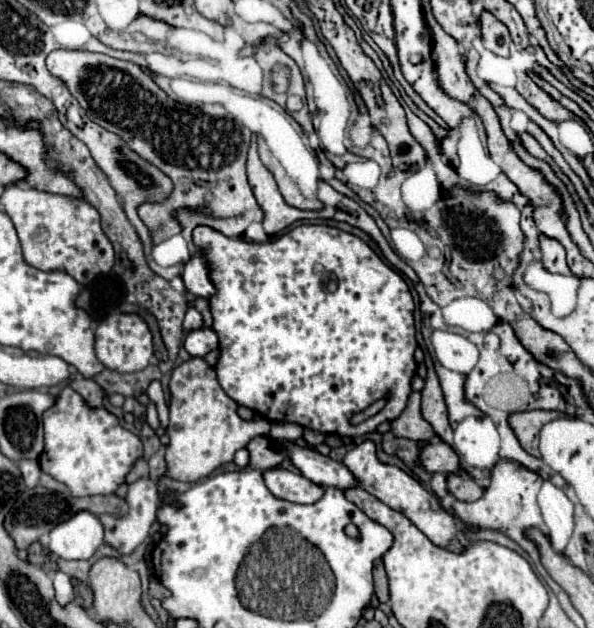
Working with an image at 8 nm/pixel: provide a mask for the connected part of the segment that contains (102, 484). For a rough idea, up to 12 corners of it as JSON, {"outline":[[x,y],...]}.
{"outline":[[73,388],[43,416],[43,472],[113,494],[141,440]]}

